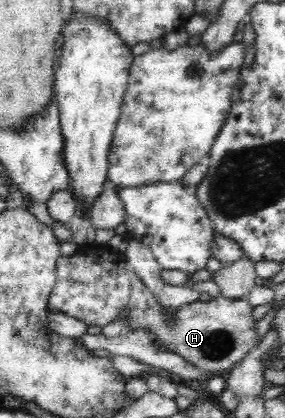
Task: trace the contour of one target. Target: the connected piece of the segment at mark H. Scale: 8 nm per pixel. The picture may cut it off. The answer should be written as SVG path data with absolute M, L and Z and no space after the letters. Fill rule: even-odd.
M81 245L71 256L59 256L56 261L56 284L49 296L47 303L49 313L62 311L69 317L74 317L85 323L87 327L96 325L105 327L108 323L122 319L131 332L145 330L153 336L151 344L155 344L161 350L169 350L179 355L187 363L205 371L208 375L220 376L230 367L237 366L246 357L248 351L256 346L255 321L251 317L251 306L246 298L227 299L223 296L211 298L202 302L181 305L179 309L162 307L153 294L137 278L126 258L120 256L106 245Z

